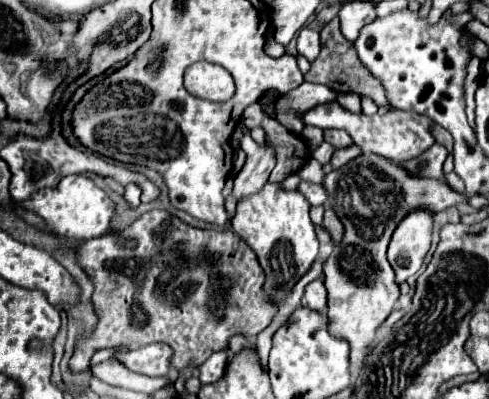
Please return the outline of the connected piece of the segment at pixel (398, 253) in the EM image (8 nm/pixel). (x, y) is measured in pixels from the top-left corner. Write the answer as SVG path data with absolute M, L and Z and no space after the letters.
M413 211L399 223L389 243L389 263L397 275L397 285L405 283L423 265L423 257L431 245L433 215Z

